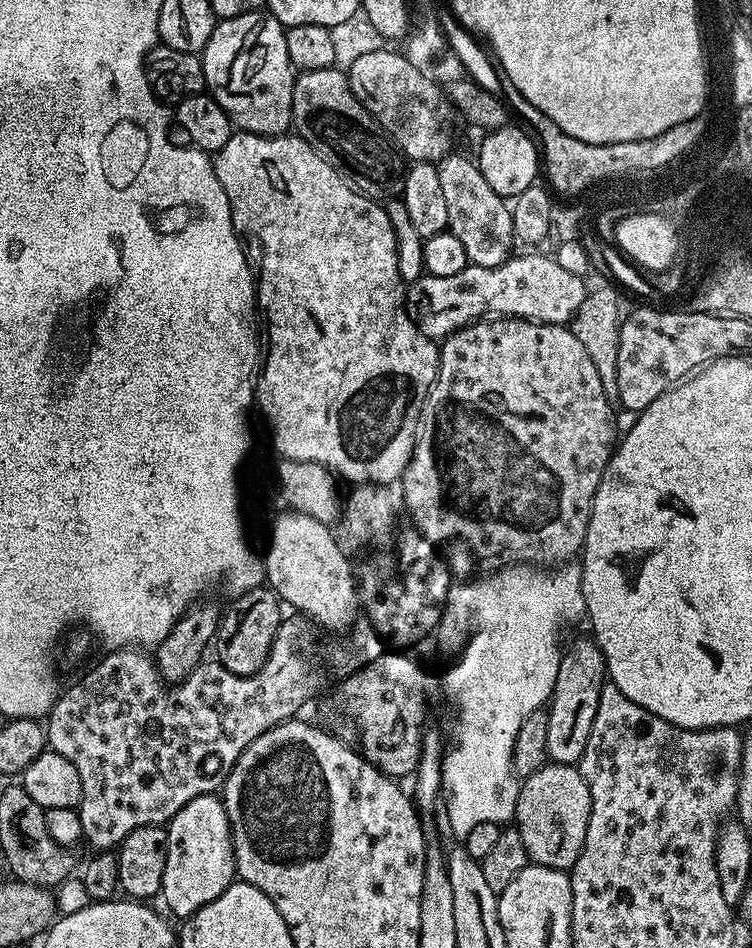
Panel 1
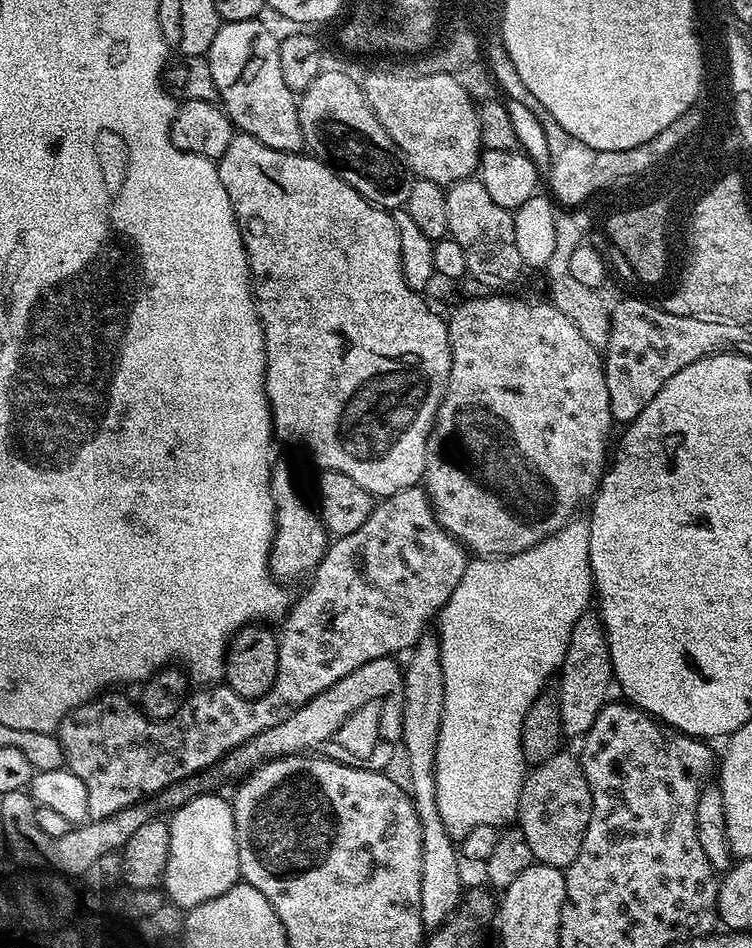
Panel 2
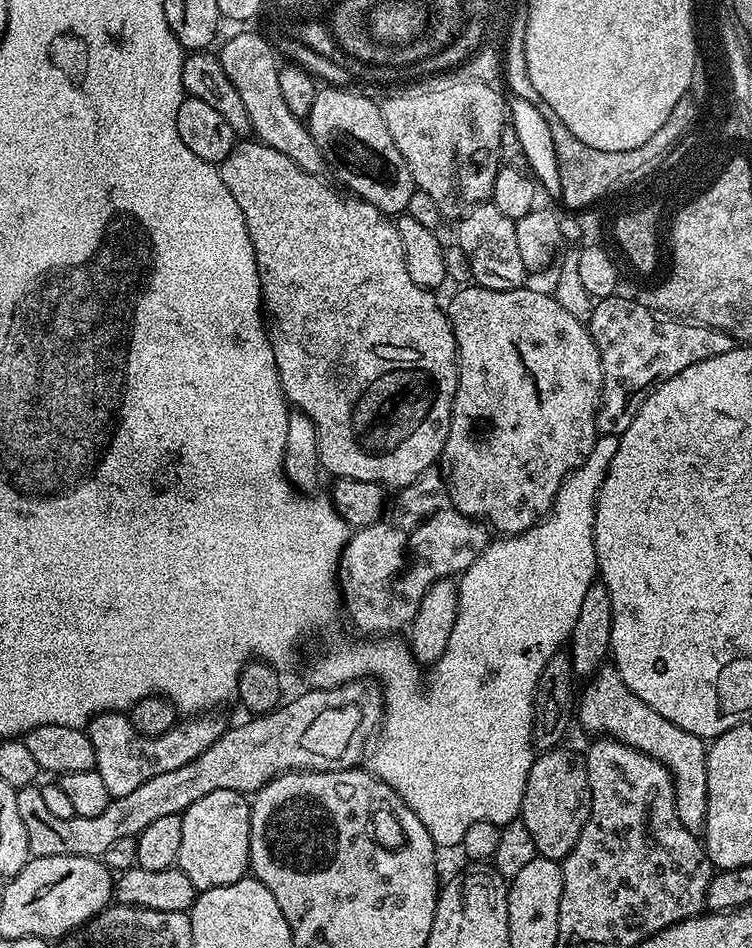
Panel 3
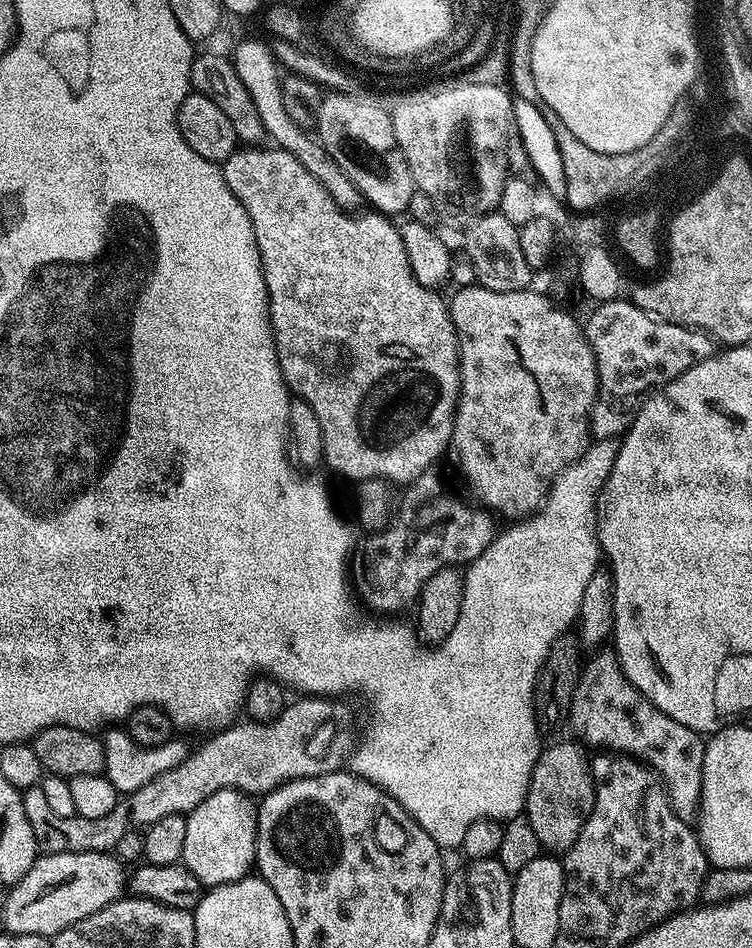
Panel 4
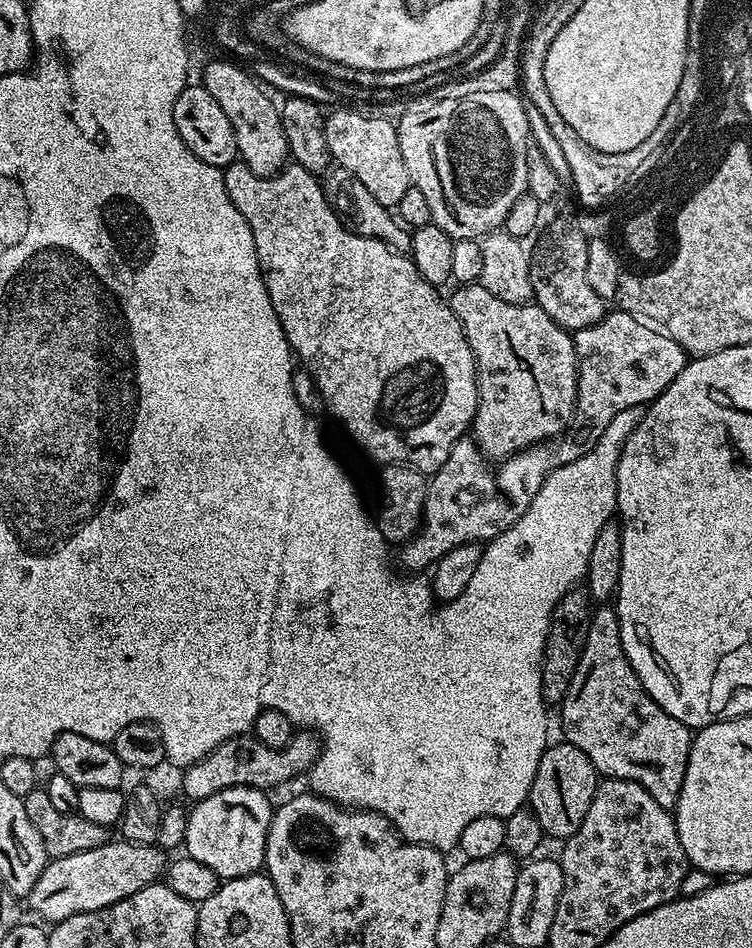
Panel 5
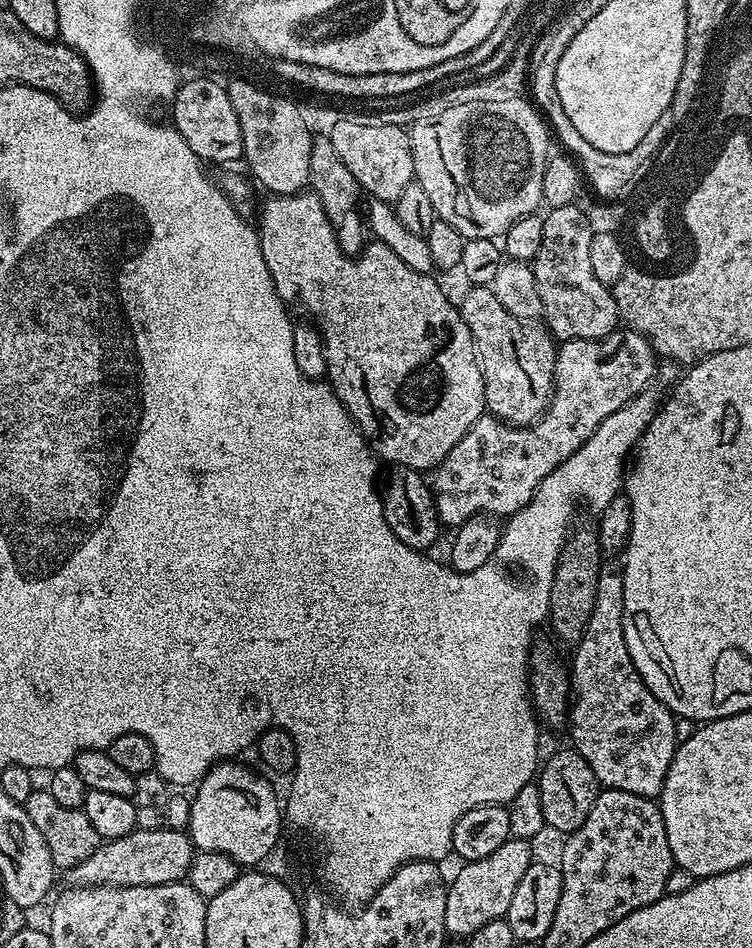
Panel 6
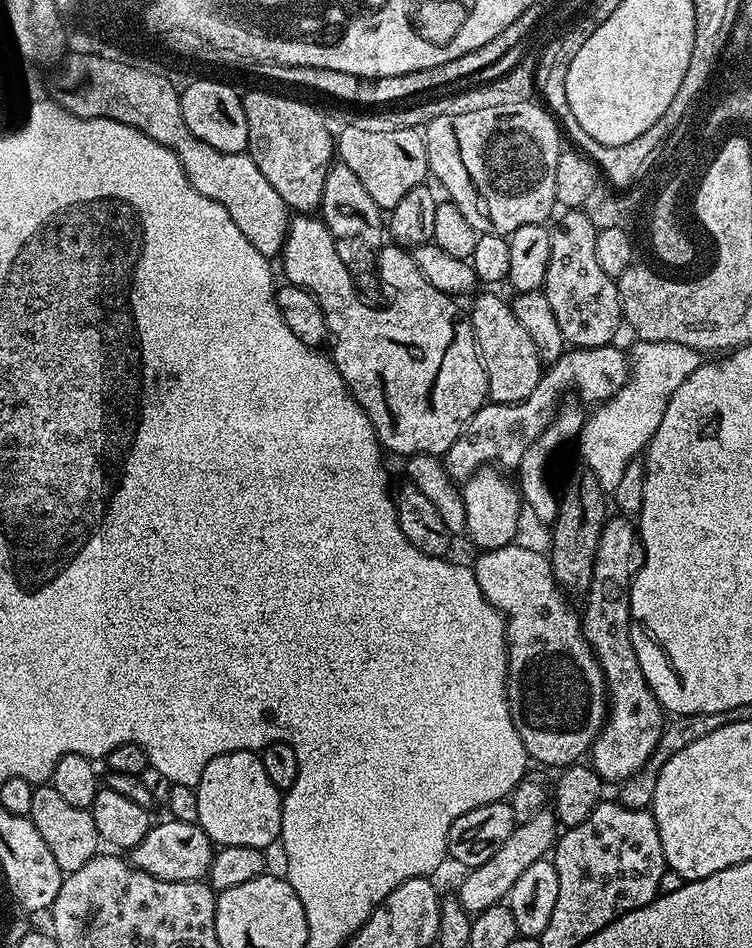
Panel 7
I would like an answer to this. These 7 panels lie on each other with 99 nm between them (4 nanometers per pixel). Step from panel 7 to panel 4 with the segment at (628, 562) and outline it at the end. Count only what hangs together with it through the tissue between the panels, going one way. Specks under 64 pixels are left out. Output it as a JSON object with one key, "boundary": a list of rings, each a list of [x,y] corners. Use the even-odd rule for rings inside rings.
{"boundary":[[[604,650],[593,651],[596,653],[583,661],[570,709],[573,730],[589,749],[600,748],[596,750],[631,757],[651,768],[666,785],[677,818],[692,824],[700,809],[705,737],[662,714],[654,702],[642,695],[626,678],[615,651],[600,651]]]}

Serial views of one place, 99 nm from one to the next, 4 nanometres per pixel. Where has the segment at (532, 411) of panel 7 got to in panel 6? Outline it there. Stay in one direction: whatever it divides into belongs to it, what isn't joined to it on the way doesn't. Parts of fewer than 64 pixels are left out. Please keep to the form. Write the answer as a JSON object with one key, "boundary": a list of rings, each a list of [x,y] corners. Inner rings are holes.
{"boundary":[[[617,330],[597,340],[563,341],[556,350],[554,387],[548,411],[531,426],[506,424],[491,414],[479,416],[474,426],[462,434],[458,446],[454,446],[454,450],[450,450],[450,454],[446,454],[446,458],[435,469],[434,492],[441,525],[448,527],[449,524],[449,529],[455,530],[475,516],[511,518],[526,507],[530,498],[534,498],[540,483],[555,468],[562,466],[570,454],[578,451],[590,434],[594,434],[594,430],[598,430],[598,426],[602,426],[602,422],[614,414],[614,410],[622,410],[626,402],[649,391],[651,384],[648,383],[656,376],[656,363],[658,357],[652,343],[640,332]]]}

